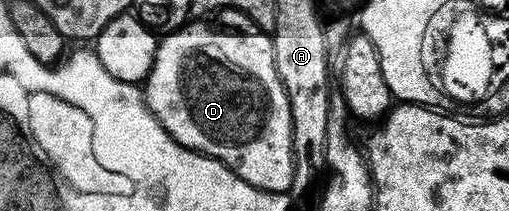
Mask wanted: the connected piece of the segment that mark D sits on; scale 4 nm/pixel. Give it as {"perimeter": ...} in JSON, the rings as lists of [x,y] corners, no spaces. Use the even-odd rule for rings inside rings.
{"perimeter":[[[198,25],[195,29],[183,27],[174,32],[165,34],[159,40],[158,50],[154,56],[154,62],[150,68],[150,74],[144,82],[144,98],[151,115],[159,121],[168,131],[173,141],[178,141],[186,149],[192,149],[195,153],[204,153],[207,157],[215,157],[221,165],[228,166],[237,177],[244,179],[252,187],[263,189],[269,193],[286,193],[294,178],[294,156],[292,155],[292,115],[288,95],[280,83],[280,75],[276,75],[276,63],[274,62],[274,42],[271,34],[266,31],[250,31],[254,33],[221,33],[220,30],[205,29]],[[178,69],[182,69],[182,93],[178,93]]]}

